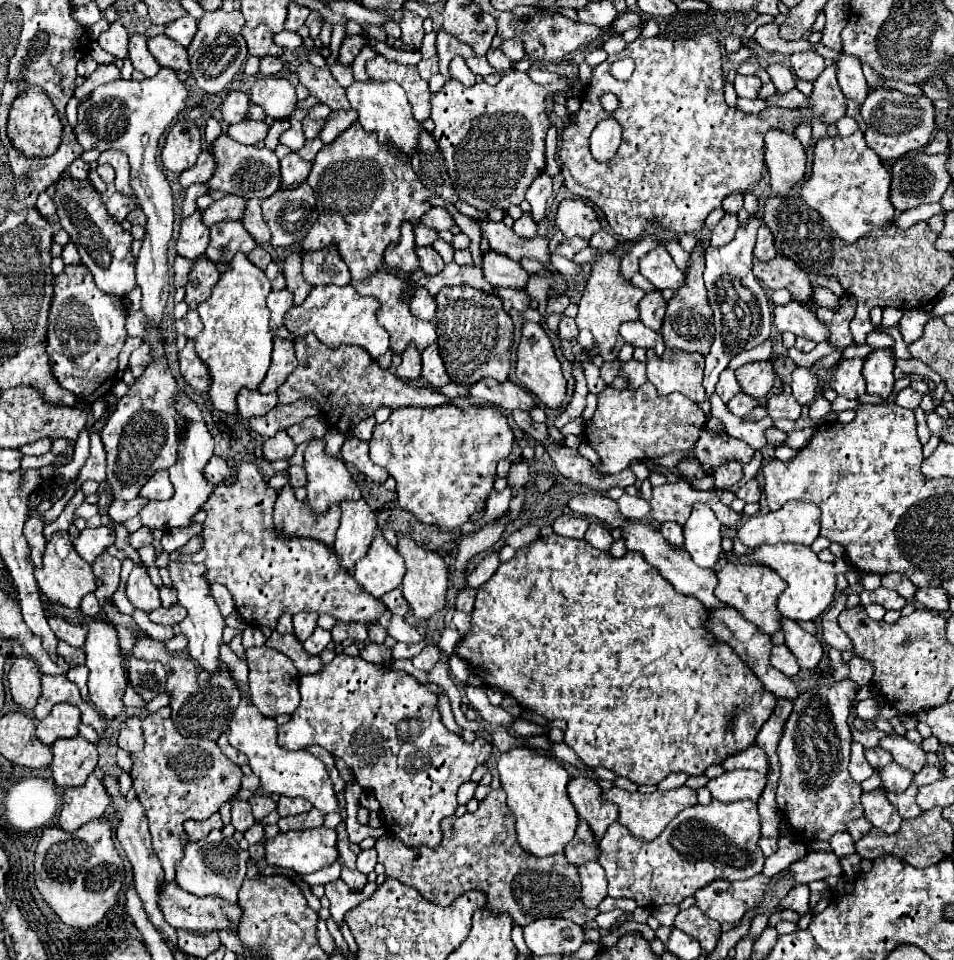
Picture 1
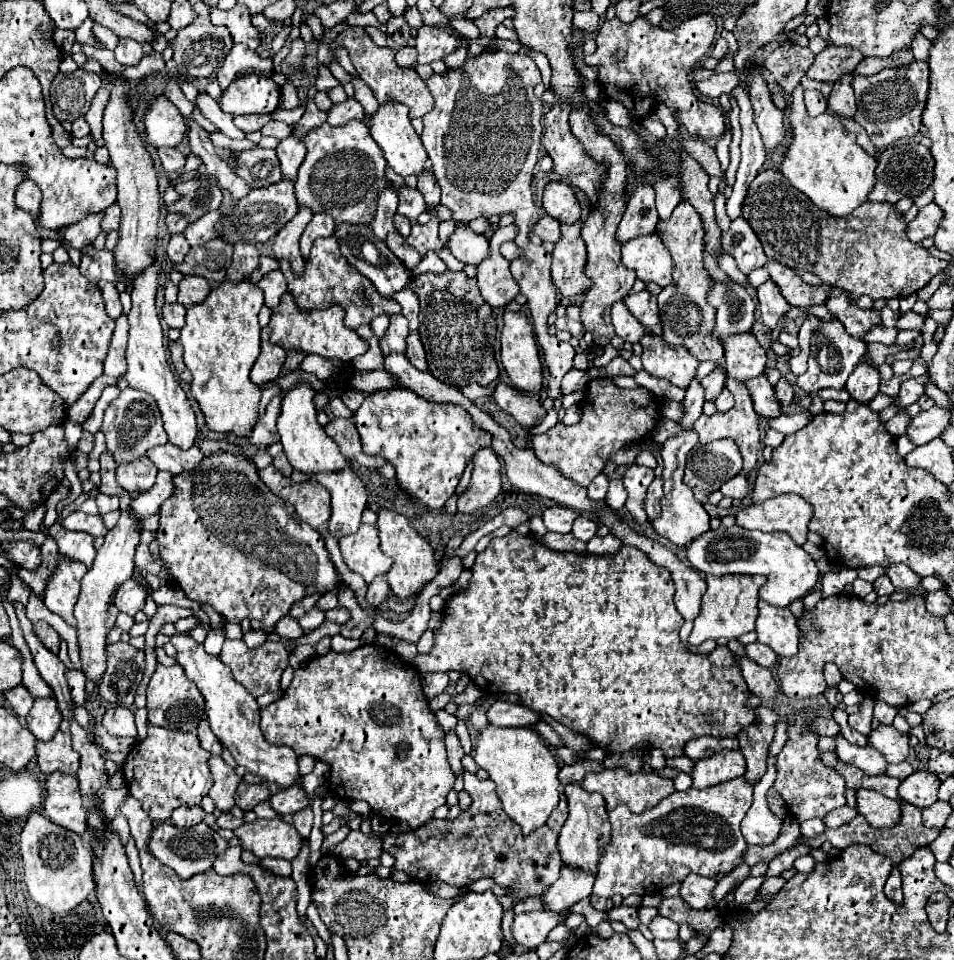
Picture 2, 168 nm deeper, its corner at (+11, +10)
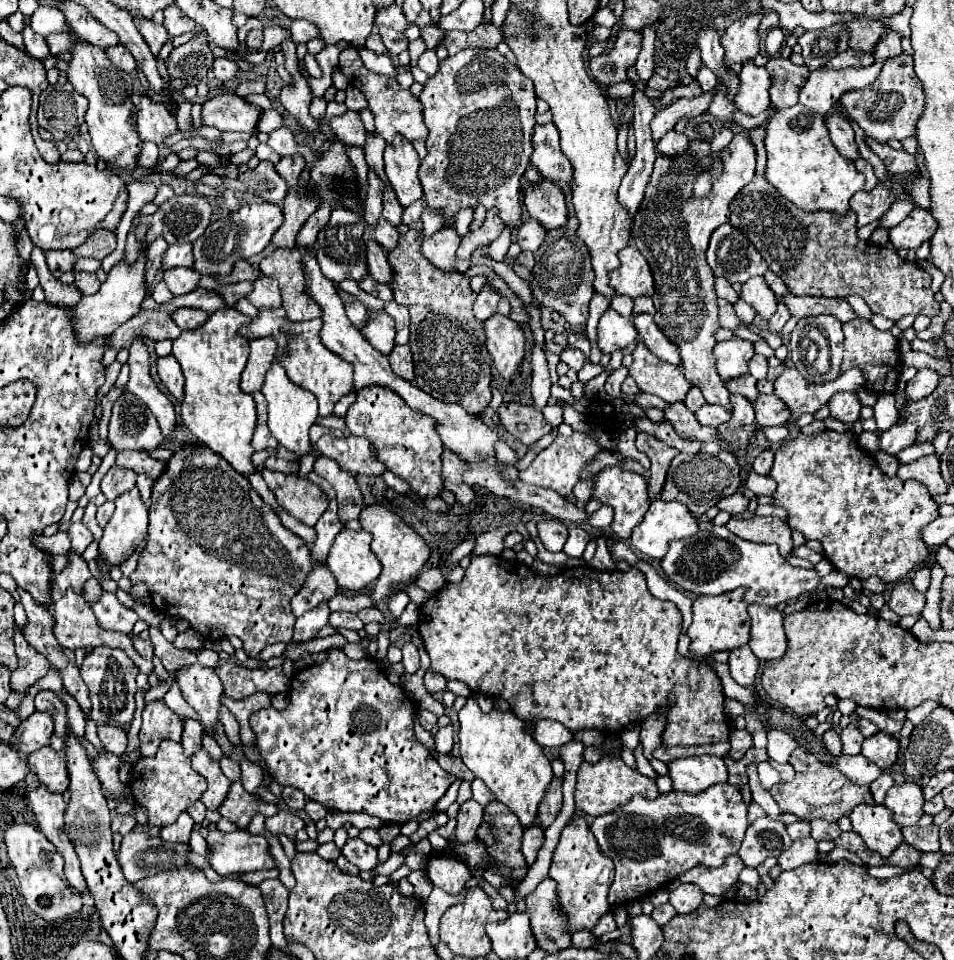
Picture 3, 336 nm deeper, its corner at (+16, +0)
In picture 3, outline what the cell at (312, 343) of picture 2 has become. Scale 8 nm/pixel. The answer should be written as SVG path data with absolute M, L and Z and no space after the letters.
M262 309L256 319L252 319L250 327L246 327L246 337L268 337L272 335L278 343L278 361L286 369L288 377L298 383L300 387L308 389L310 393L316 395L318 405L320 405L320 415L332 415L336 401L352 391L352 363L344 361L340 355L332 353L330 349L324 347L320 339L320 327L322 319L310 319L302 323L292 323L286 317L286 311L280 309Z

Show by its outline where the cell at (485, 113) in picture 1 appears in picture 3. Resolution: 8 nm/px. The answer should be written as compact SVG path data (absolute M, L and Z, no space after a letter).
M476 49L474 55L462 51L460 55L440 61L438 73L426 81L418 97L424 105L424 123L428 127L428 155L418 171L428 207L440 211L444 225L452 227L460 209L484 205L488 211L496 209L496 215L510 231L518 229L522 225L520 179L530 165L532 133L536 127L536 93L532 81L496 49Z

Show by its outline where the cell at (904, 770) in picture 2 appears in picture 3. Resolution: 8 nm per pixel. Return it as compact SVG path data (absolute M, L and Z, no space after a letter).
M882 773L876 781L872 781L872 783L870 783L870 791L872 791L872 795L874 795L874 801L876 801L876 803L882 803L884 797L886 797L886 791L888 791L892 785L894 785L894 779L892 779L892 775L888 775L888 773Z

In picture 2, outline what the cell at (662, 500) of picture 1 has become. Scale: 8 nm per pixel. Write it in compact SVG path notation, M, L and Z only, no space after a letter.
M627 465L625 473L623 473L623 485L629 493L627 497L627 511L629 515L639 523L643 525L647 521L647 515L643 511L643 499L645 499L645 493L647 493L647 487L651 485L655 473L649 469L649 467L643 467L643 465Z

